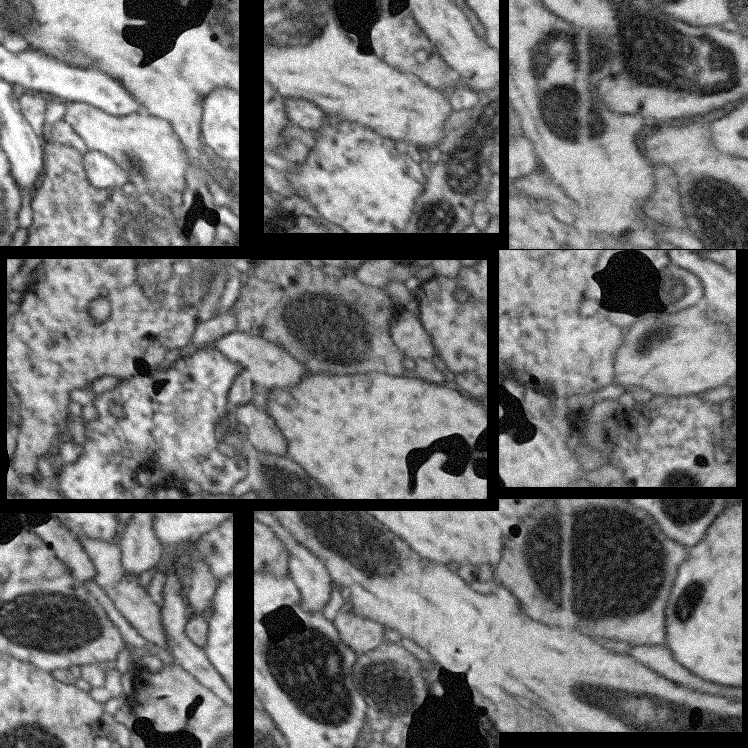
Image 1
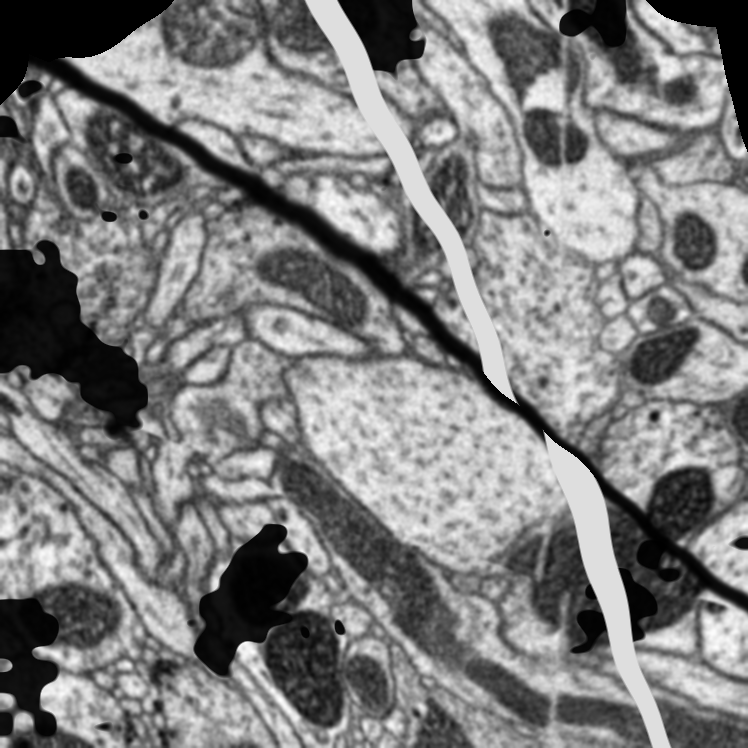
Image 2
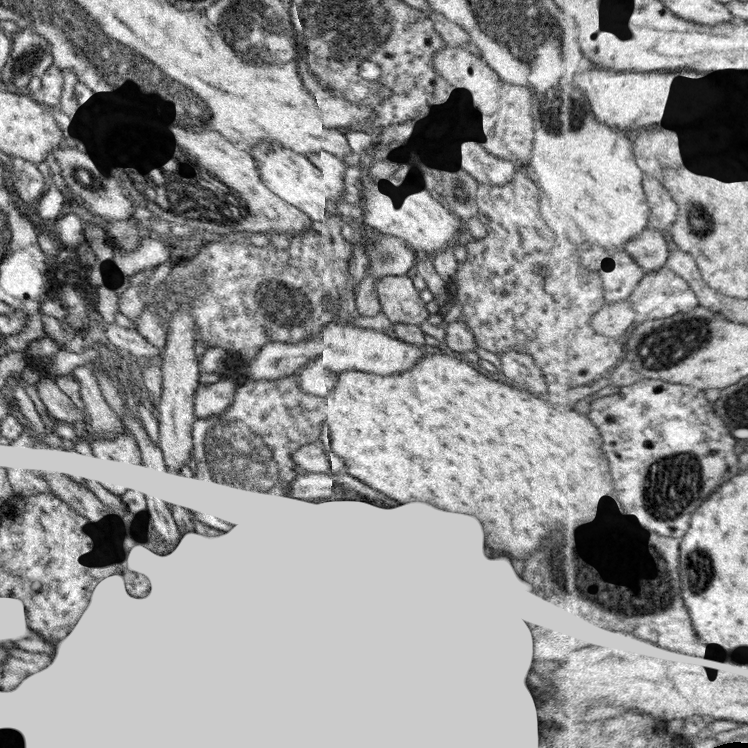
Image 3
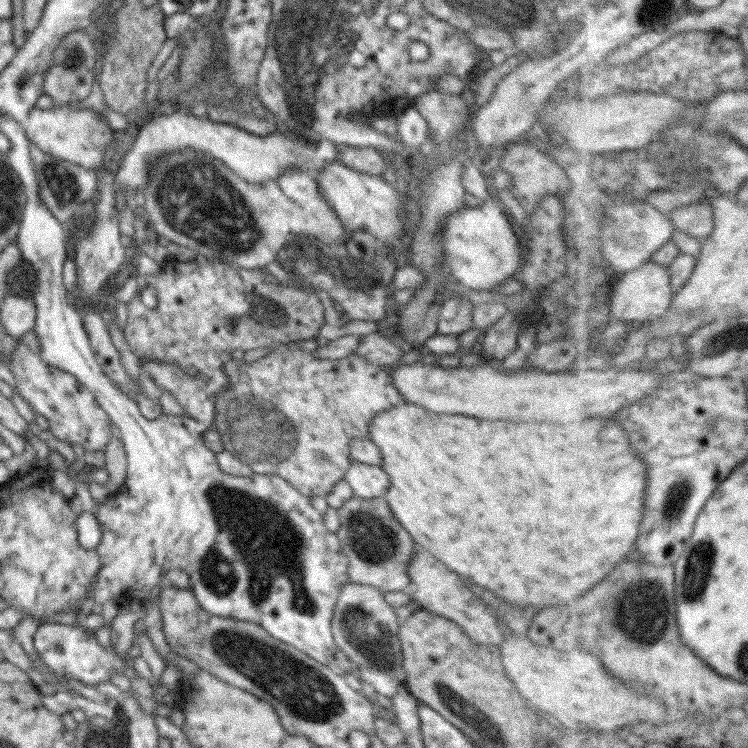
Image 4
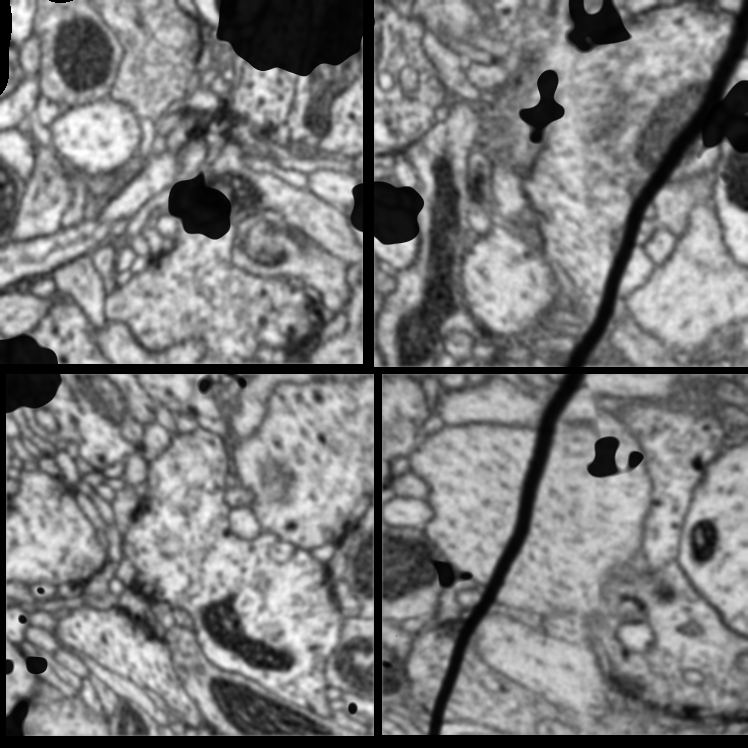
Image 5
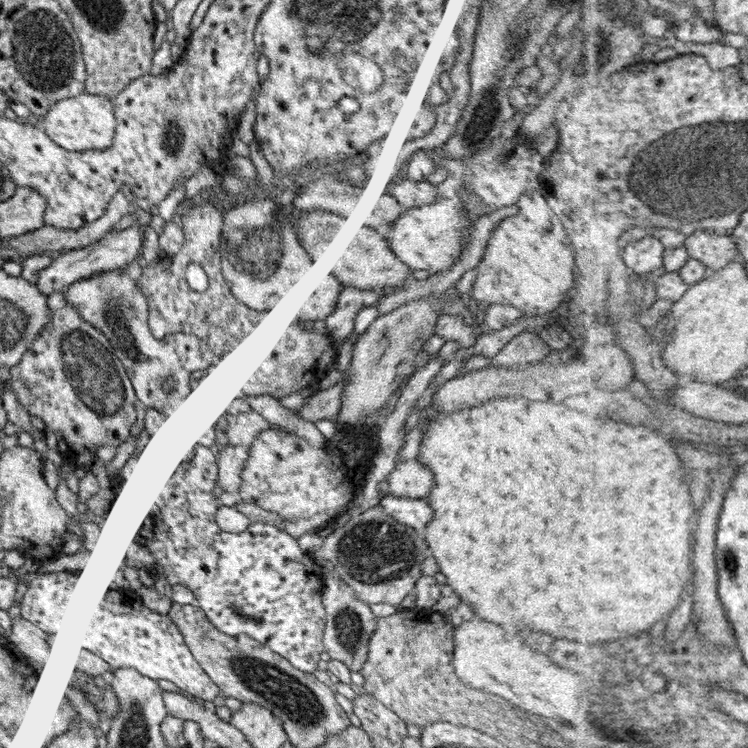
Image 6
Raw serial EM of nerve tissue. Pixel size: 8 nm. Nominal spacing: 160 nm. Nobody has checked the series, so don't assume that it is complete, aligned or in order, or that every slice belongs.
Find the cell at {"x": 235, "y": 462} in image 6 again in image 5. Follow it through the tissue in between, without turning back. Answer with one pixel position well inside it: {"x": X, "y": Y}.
{"x": 252, "y": 397}

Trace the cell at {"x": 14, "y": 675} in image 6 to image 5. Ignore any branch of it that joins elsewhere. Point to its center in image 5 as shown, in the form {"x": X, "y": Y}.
{"x": 16, "y": 681}

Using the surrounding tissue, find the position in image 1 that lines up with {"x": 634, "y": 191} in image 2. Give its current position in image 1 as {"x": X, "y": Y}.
{"x": 663, "y": 175}

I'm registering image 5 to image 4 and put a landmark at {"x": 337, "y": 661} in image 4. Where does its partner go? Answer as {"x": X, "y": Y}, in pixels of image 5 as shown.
{"x": 338, "y": 711}

